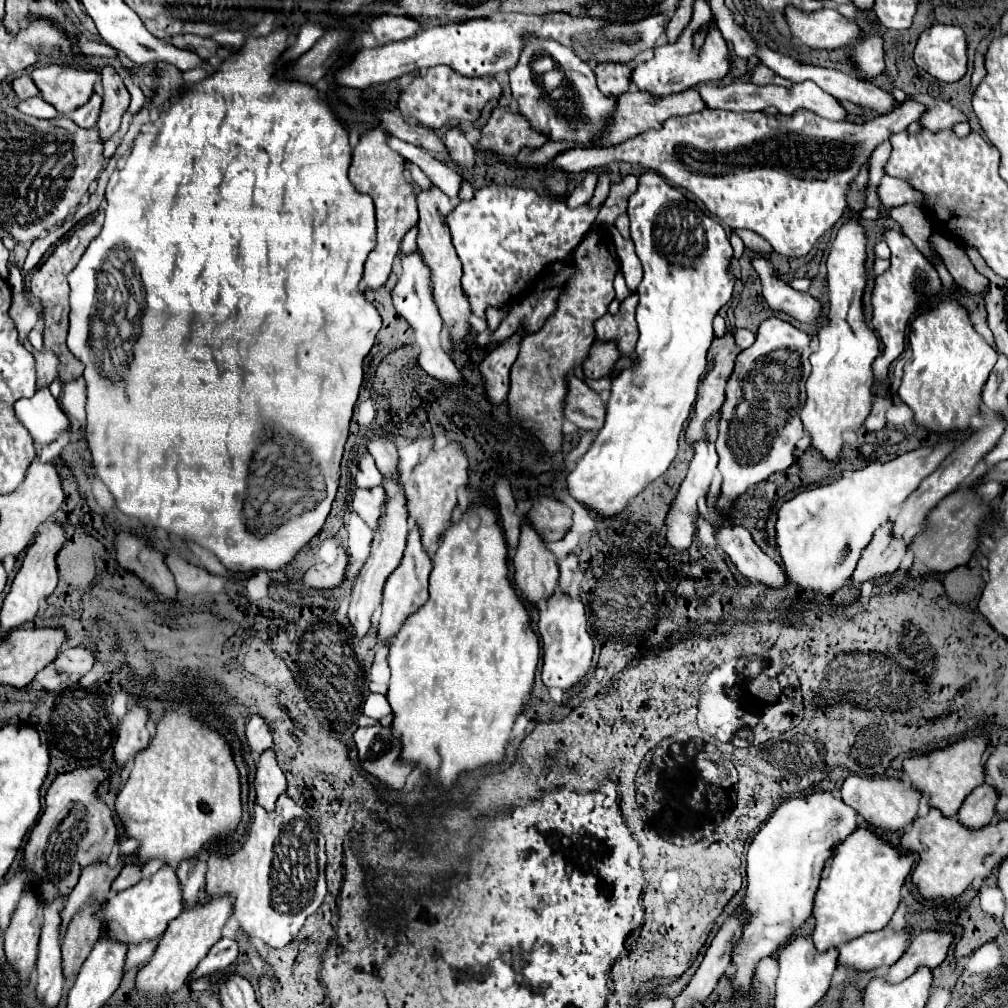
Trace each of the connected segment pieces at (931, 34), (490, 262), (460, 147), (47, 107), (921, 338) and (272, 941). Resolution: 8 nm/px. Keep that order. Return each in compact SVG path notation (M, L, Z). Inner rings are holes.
M932 25L920 33L914 47L914 63L936 77L952 83L966 73L966 37L960 27Z
M500 185L482 187L476 191L476 197L472 201L459 203L448 215L448 227L452 233L456 253L464 267L462 287L472 303L472 313L484 319L484 311L488 309L488 305L498 307L510 303L512 297L520 295L532 281L536 281L536 277L544 271L548 263L564 259L582 241L586 231L592 227L596 215L598 209L590 209L588 205L568 209L566 203L554 201L546 195L538 195L532 189Z
M448 129L448 133L444 135L444 145L446 145L446 153L450 155L450 159L466 171L474 169L474 161L476 161L476 153L472 149L472 145L466 141L466 137L456 129Z
M40 95L30 97L30 99L26 99L26 101L20 101L18 111L24 113L24 115L38 117L38 119L52 119L52 117L58 115L58 111L56 111L50 103L46 103Z
M944 301L932 311L922 313L912 321L910 329L910 349L912 357L904 365L902 385L898 389L900 399L914 411L914 423L926 431L946 435L946 433L964 433L970 429L970 419L980 415L982 389L988 381L990 369L994 367L998 355L996 351L976 333L968 319L968 311L956 301Z
M272 749L260 755L254 789L256 803L260 807L254 807L250 835L238 853L226 857L218 853L210 855L206 869L206 893L210 899L230 895L234 899L232 915L236 917L240 929L248 937L280 949L292 943L306 917L316 913L324 901L324 837L306 811L284 793L286 779L276 763ZM262 807L272 813L266 813Z

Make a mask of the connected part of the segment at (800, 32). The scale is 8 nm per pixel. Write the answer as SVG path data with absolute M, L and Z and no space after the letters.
M788 7L786 21L794 37L798 37L804 45L816 49L830 51L848 47L860 37L860 27L830 7L814 13L804 13L800 9Z

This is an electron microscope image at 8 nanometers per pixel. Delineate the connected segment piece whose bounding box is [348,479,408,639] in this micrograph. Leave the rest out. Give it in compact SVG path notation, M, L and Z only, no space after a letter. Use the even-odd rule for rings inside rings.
M386 479L384 487L388 491L388 503L384 505L384 515L378 521L370 557L366 559L364 567L360 569L360 575L356 577L352 601L348 607L348 621L352 627L354 639L362 639L373 625L377 625L381 613L382 587L384 587L388 575L398 567L404 545L406 545L406 535L408 535L408 523L406 523L408 515L406 515L406 507L404 507L404 495L398 491L396 479Z

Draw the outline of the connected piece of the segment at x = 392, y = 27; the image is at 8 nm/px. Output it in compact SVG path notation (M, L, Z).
M378 15L370 23L370 33L376 37L378 45L384 41L400 41L414 35L420 27L406 15Z

